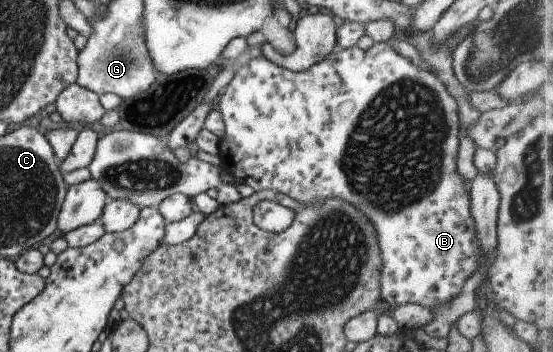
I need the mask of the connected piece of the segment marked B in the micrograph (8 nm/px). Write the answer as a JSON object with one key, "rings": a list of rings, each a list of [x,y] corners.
{"rings":[[[388,41],[374,42],[368,50],[362,50],[357,45],[336,50],[326,60],[302,72],[294,72],[274,64],[262,54],[257,58],[254,56],[247,64],[237,69],[230,83],[218,96],[216,106],[220,109],[225,126],[224,136],[218,140],[221,168],[232,180],[249,184],[255,191],[272,188],[302,204],[308,204],[308,202],[316,204],[326,198],[340,198],[348,204],[354,204],[354,208],[358,208],[370,220],[370,224],[378,234],[376,238],[380,246],[380,296],[390,306],[396,308],[404,304],[419,304],[432,310],[438,306],[444,306],[462,292],[464,282],[478,270],[480,262],[484,260],[484,250],[478,244],[476,224],[470,214],[468,185],[456,170],[458,146],[460,146],[458,104],[448,94],[448,90],[436,75],[414,64],[402,54],[398,54]]]}

